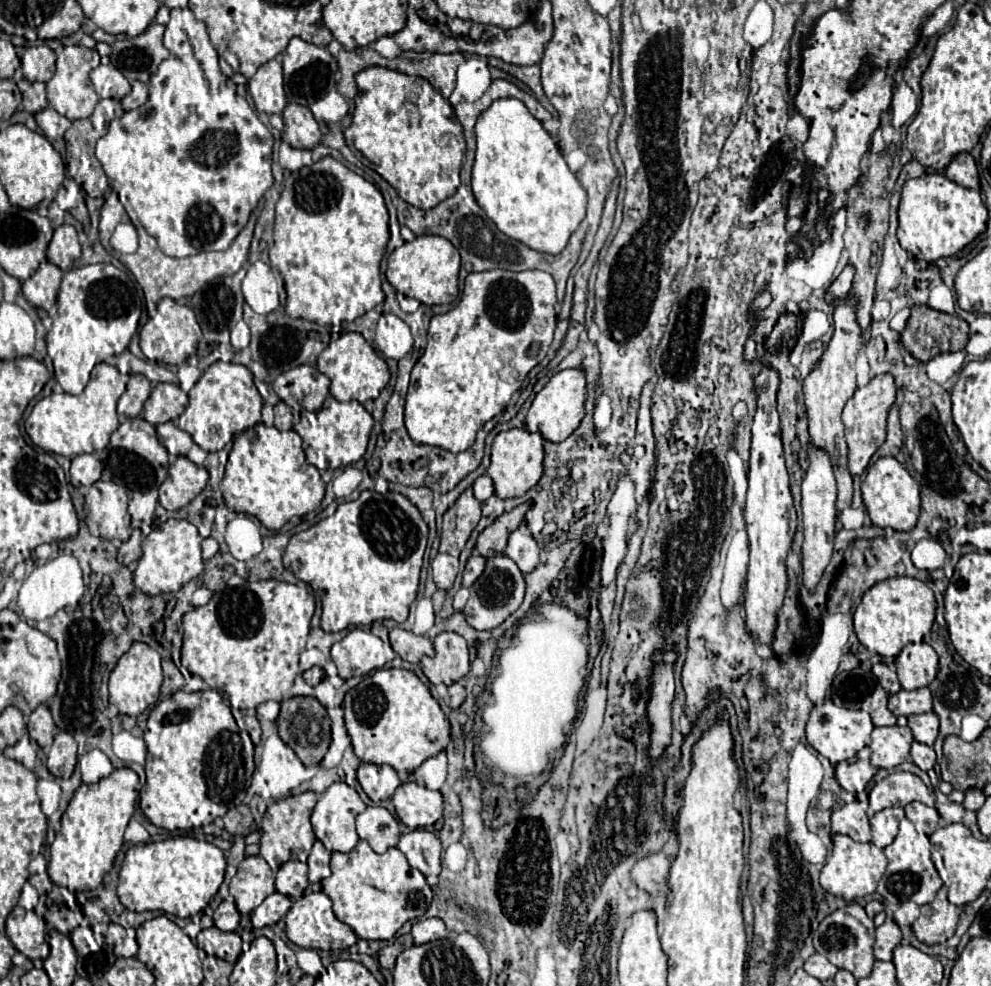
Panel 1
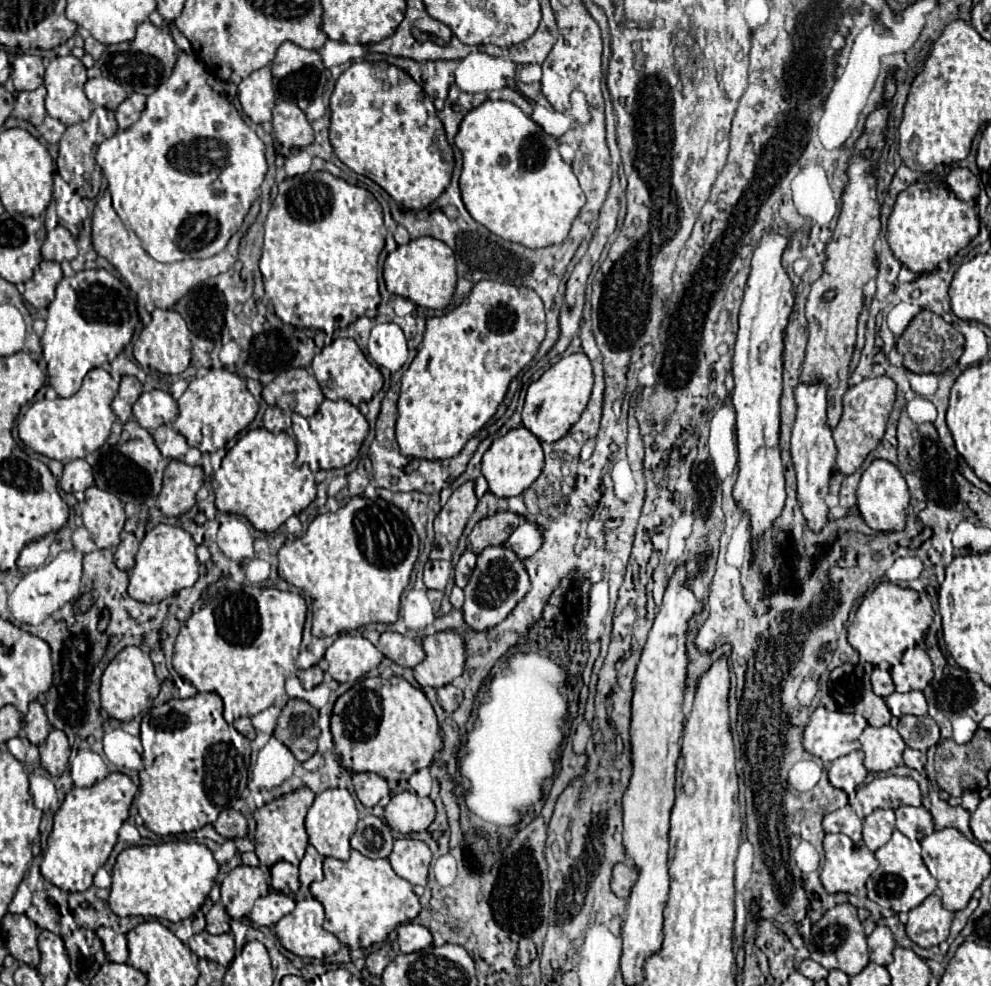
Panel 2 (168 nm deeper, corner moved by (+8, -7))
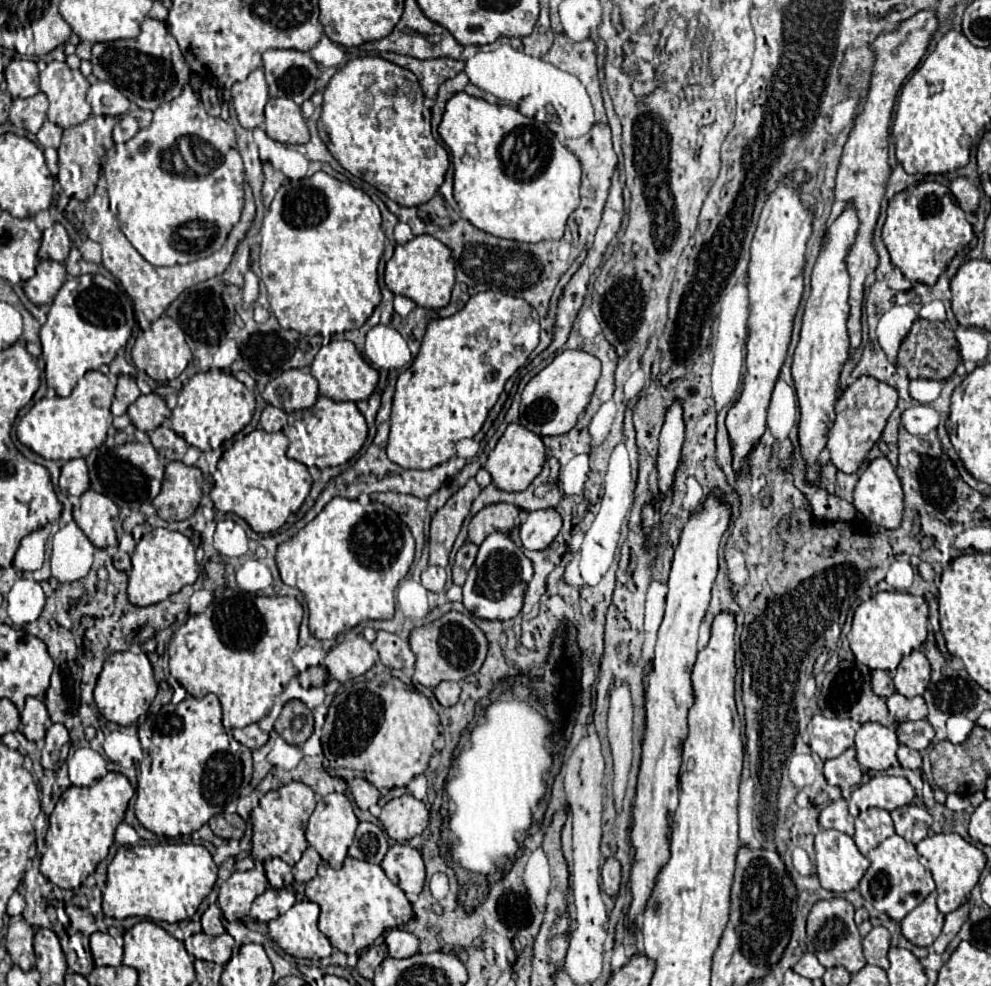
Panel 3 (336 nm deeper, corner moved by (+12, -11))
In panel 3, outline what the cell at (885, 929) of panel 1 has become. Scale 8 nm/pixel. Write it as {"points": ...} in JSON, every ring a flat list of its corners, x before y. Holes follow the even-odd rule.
{"points":[[875,926,865,938,863,938,863,952,867,964,875,964,883,970,889,968,887,950,889,950,889,930,885,926]]}

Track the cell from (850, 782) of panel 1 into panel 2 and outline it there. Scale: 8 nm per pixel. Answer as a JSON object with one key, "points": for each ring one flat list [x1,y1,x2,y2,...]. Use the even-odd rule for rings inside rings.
{"points":[[855,750,831,762,829,782,835,788,845,790,847,794,853,794,857,786,865,782,865,778,867,778,867,768,863,766,863,750]]}

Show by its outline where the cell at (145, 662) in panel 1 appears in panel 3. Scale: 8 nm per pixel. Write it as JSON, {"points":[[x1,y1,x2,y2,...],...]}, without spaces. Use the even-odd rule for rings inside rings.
{"points":[[127,650,127,652,115,652,105,660,95,686,95,704,99,708,99,714,109,722,115,722,119,726,131,726,137,722,141,714,149,710,149,704,153,702,155,694,157,694,157,682,153,678,149,658,143,652]]}

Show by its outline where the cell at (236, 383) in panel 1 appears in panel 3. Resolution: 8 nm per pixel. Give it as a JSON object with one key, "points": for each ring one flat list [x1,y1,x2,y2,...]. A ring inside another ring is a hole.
{"points":[[197,372,183,384,183,390,179,392,177,406,173,408,171,422,173,430,187,440,187,444,197,446,199,450,207,452,209,446,215,450,225,440,231,440,239,430,243,430,255,410,255,396,251,390,247,390,233,374,227,372]]}

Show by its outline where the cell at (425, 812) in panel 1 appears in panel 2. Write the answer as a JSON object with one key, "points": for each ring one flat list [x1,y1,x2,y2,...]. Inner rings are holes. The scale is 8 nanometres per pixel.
{"points":[[401,792,385,806,385,820,401,834,423,832,435,820,435,804,431,798,421,798,415,792]]}

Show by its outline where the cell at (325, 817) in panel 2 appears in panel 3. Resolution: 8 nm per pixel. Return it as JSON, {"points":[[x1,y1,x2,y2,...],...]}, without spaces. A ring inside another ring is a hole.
{"points":[[327,794,327,796,319,798,317,808,313,810,313,814,309,818,307,840,319,852,319,856,325,862,329,862,333,868,341,868,343,860,347,856,347,848,353,842,357,824,359,824,359,820,357,820,357,816,353,812,353,806,351,806,349,798,345,794]]}

